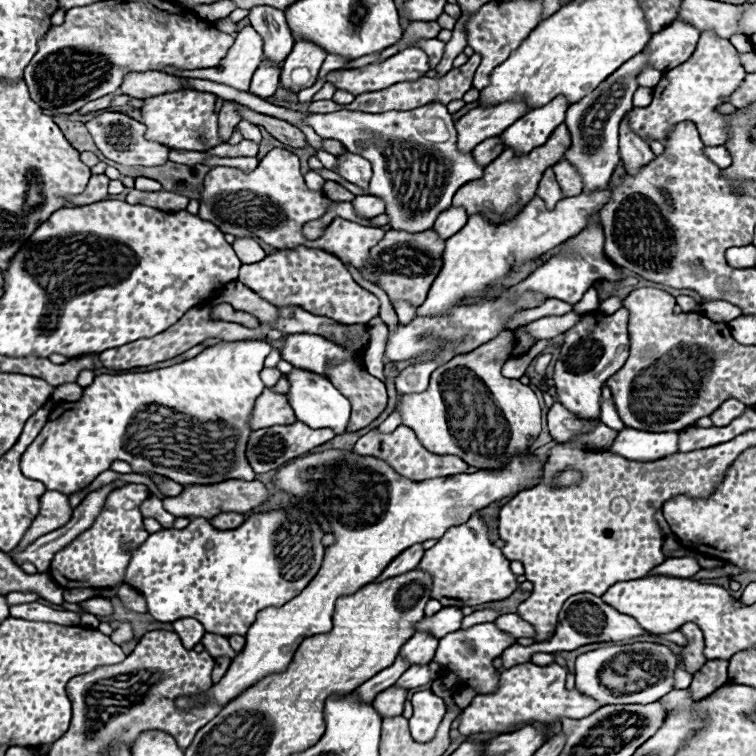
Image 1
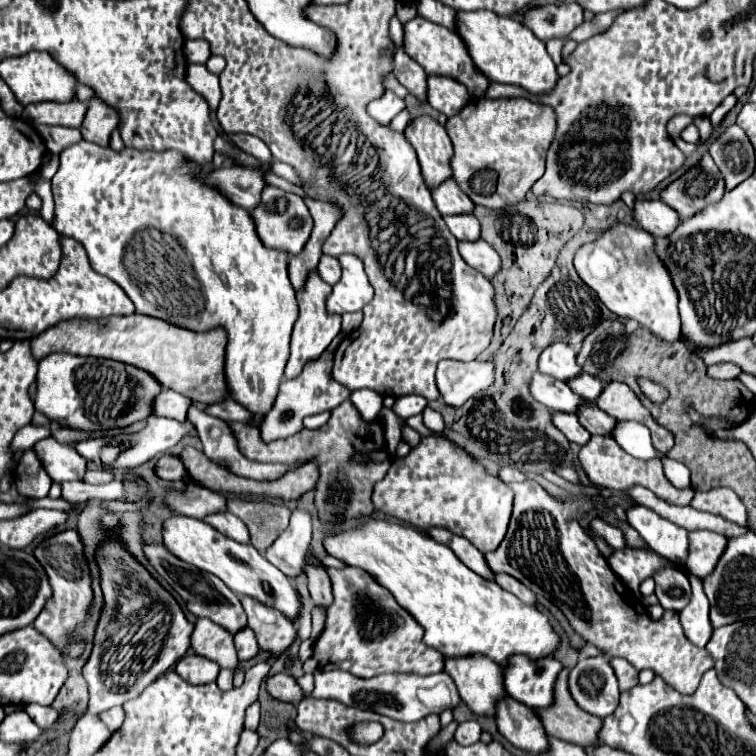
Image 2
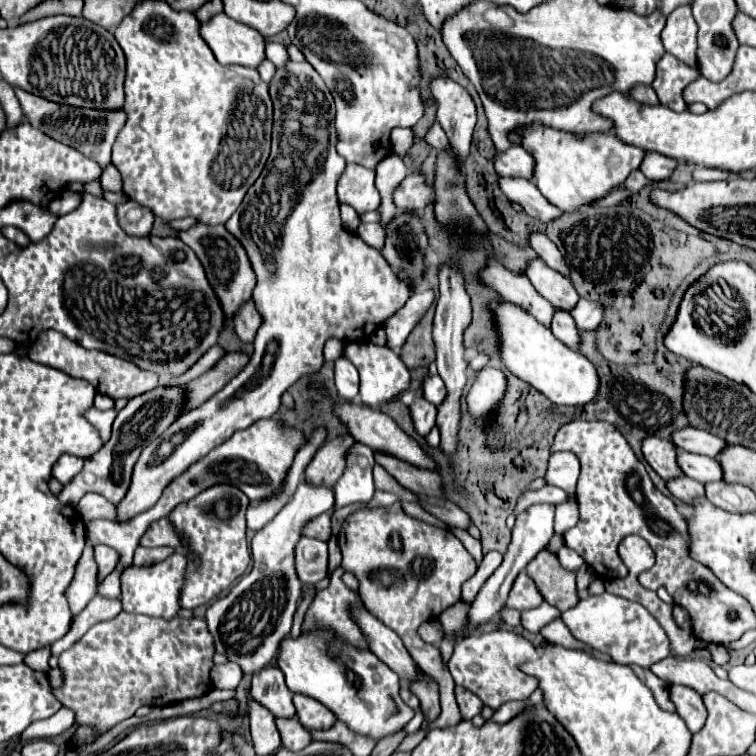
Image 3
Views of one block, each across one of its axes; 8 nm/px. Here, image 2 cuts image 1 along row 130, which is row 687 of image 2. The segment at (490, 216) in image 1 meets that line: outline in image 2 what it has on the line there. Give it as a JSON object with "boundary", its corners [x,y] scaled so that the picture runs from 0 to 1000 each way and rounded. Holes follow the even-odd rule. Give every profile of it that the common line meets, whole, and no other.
{"boundary":[[[743,886],[741,897],[735,897],[733,934],[725,934],[725,939],[709,939],[709,944],[714,944],[722,971],[733,976],[759,981],[770,989],[778,989],[791,979],[796,952],[762,934],[751,913],[751,886]]]}

